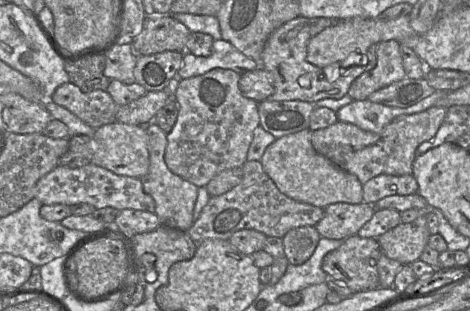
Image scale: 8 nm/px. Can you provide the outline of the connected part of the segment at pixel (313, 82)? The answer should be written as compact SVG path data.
M298 16L281 25L269 36L262 51L260 66L274 76L275 92L269 98L270 100L299 100L315 103L322 99L341 99L361 74L372 70L376 66L377 45L372 45L366 52L366 56L360 55L360 58L355 61L355 63L362 63L361 66L354 66L353 62L347 61L347 69L343 70L339 77L331 82L325 77L323 69L307 61L309 40L325 28L336 24L337 21L339 20Z

